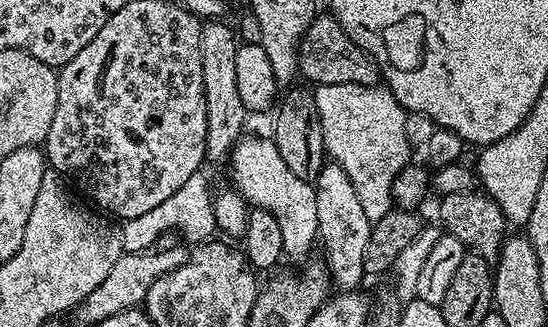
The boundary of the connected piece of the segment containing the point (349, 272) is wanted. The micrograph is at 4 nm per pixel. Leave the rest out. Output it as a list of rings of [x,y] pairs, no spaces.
[[[326,162],[321,168],[321,172],[317,175],[315,181],[317,189],[317,235],[319,244],[325,247],[324,263],[329,269],[329,275],[332,283],[337,284],[338,289],[353,290],[358,286],[360,280],[366,279],[365,271],[363,270],[363,250],[367,250],[367,238],[373,229],[372,223],[367,218],[367,214],[363,214],[363,205],[359,202],[359,194],[355,194],[355,186],[351,186],[351,178],[347,176],[347,170],[343,170],[337,164]]]

